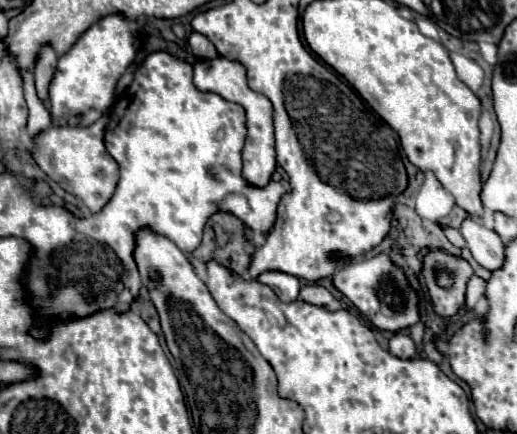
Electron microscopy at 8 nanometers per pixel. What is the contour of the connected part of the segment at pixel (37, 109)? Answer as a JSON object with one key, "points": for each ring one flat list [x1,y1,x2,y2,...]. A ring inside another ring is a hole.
{"points":[[23,73,23,85,25,85,25,101,27,101,27,107,29,107,27,133,29,133,29,137,35,139,41,131,47,131,53,123,51,123,49,111,43,107,43,103,39,101,39,97,35,93,35,83,33,83,31,73]]}

